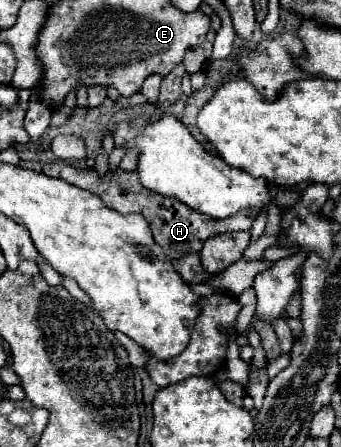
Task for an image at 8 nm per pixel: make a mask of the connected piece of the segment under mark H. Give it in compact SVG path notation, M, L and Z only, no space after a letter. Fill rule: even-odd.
M60 160L56 162L48 162L42 172L46 176L58 176L74 186L80 186L80 188L86 188L90 192L94 192L96 196L100 196L104 200L104 204L108 208L114 208L122 214L130 214L130 212L138 212L142 214L150 228L152 228L152 234L154 234L154 240L164 248L168 250L166 256L170 258L170 262L174 264L176 272L182 276L184 282L188 284L198 284L198 282L204 282L204 278L208 278L208 272L204 272L202 264L200 264L200 248L204 244L206 238L214 236L214 234L224 234L224 232L234 232L234 230L250 230L252 222L256 220L258 212L256 210L244 210L240 214L234 214L226 220L212 220L208 216L200 216L198 212L192 212L188 206L180 204L178 200L172 200L172 198L164 198L148 188L144 188L138 180L138 174L136 172L124 172L121 168L117 168L114 173L108 171L104 178L98 178L96 172L92 170L86 170L86 172L80 172L76 170L74 166L70 164L64 164Z

